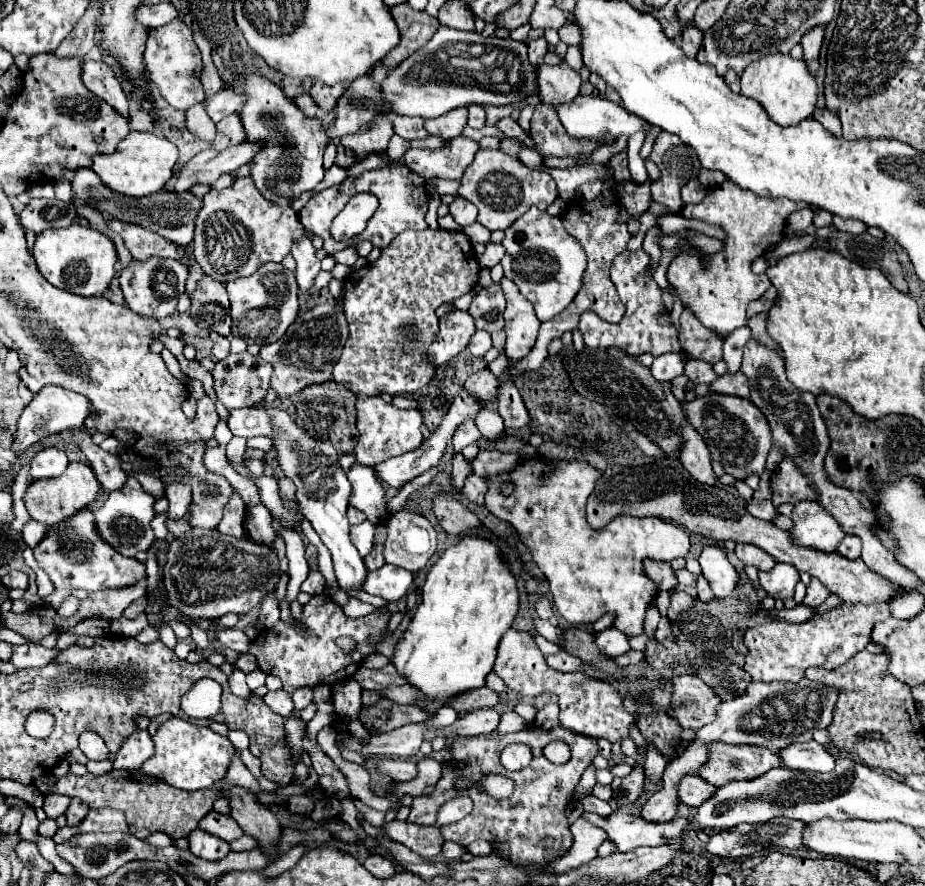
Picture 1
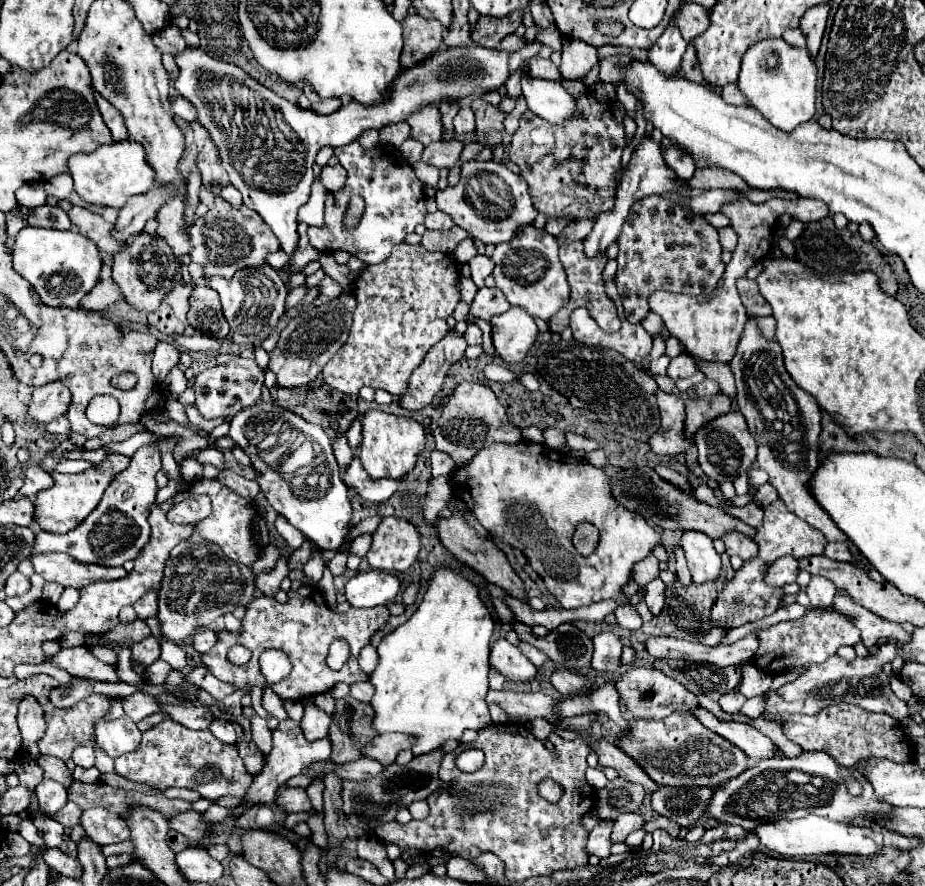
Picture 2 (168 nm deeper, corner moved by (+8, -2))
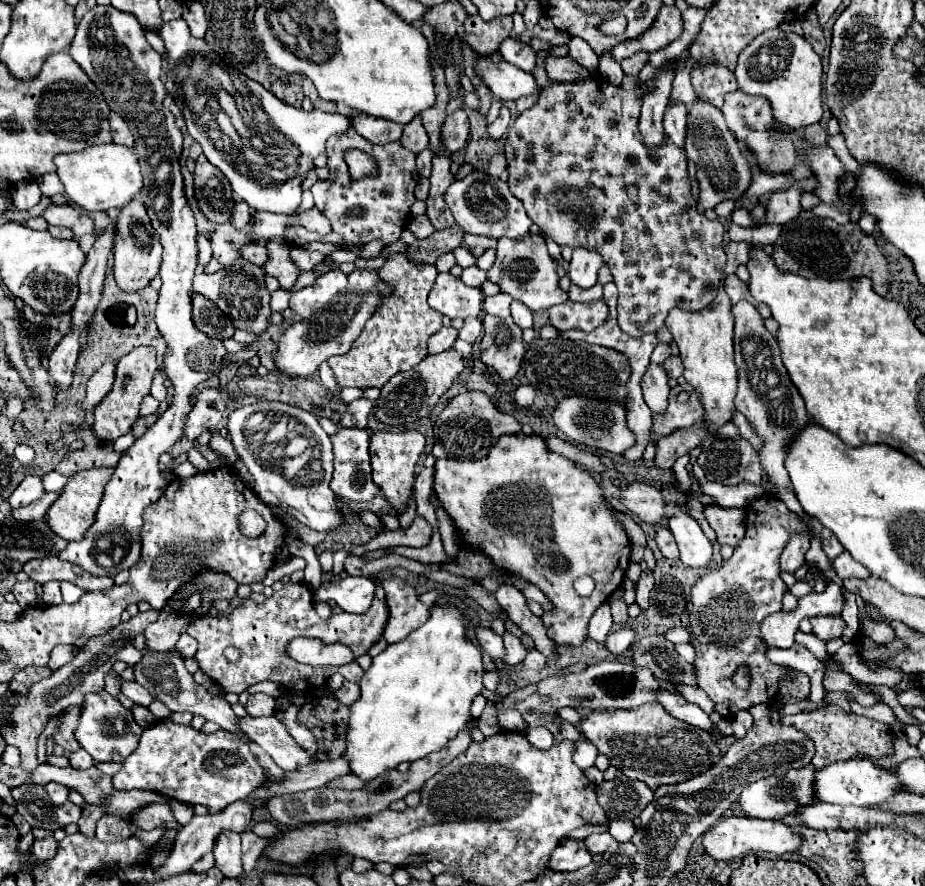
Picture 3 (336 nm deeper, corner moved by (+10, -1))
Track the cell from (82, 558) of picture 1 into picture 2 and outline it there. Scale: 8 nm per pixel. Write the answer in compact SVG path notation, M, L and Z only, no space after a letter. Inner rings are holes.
M50 552L50 554L36 554L32 556L32 564L36 574L40 574L44 580L58 582L62 586L72 588L84 588L90 582L98 580L116 580L126 576L126 570L122 566L102 566L102 564L84 564L78 562L66 554Z

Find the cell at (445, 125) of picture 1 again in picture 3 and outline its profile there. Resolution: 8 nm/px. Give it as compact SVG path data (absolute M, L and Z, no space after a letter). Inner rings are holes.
M420 117L412 119L412 123L408 123L408 127L404 127L404 135L400 139L402 147L412 151L412 153L420 153L428 147L428 133L420 121Z

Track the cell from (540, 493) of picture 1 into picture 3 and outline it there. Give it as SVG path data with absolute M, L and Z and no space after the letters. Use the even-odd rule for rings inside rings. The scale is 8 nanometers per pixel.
M518 433L502 435L488 457L480 461L436 459L434 493L452 519L460 545L484 553L502 571L534 583L554 605L552 611L544 611L542 615L550 639L556 645L580 647L586 641L582 637L588 633L592 613L622 585L620 581L624 579L630 563L630 539L624 527L608 511L608 501L602 497L602 489L596 479L592 479L592 475L588 475L574 461L550 451L542 435ZM580 573L590 575L596 583L592 595L588 597L580 597L574 589L574 581Z

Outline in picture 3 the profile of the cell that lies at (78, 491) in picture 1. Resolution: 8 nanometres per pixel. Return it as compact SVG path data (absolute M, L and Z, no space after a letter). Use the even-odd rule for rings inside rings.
M110 467L92 469L92 471L80 471L80 475L72 477L66 483L66 487L60 493L60 499L54 503L54 507L48 509L48 515L46 515L46 521L52 527L52 531L56 531L56 535L60 535L66 541L84 539L88 527L92 527L92 523L96 519L96 511L98 511L104 487L106 487L112 473L114 473L114 469L110 469Z

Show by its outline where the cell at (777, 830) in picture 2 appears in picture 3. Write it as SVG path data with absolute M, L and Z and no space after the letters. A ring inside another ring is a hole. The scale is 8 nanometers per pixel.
M730 815L730 817L718 821L716 825L712 825L702 835L702 851L716 861L728 861L728 859L744 855L748 851L768 851L774 855L784 855L788 851L796 851L800 841L802 839L792 831L792 827L788 827L780 821L754 819L754 817L746 817L746 815Z

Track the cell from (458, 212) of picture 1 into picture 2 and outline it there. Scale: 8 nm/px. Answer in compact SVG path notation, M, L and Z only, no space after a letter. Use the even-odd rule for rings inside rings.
M436 210L434 214L428 214L428 216L426 216L424 224L426 224L426 228L430 228L430 230L448 230L448 228L454 226L454 220L452 220L452 216L448 216L446 212Z

